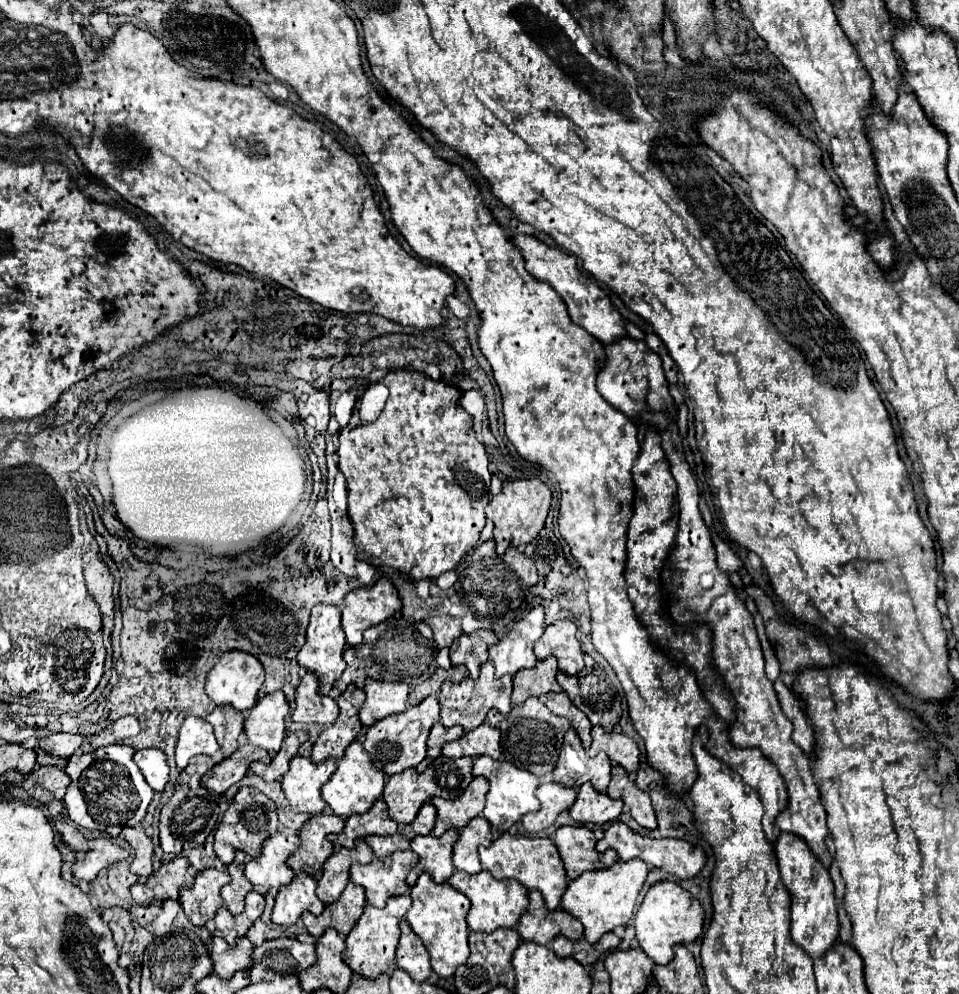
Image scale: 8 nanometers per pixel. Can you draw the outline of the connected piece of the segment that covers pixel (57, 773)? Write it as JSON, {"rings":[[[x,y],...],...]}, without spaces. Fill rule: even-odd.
{"rings":[[[40,766],[38,770],[28,774],[32,786],[42,786],[50,790],[56,798],[64,798],[64,792],[70,784],[70,776],[58,766]]]}

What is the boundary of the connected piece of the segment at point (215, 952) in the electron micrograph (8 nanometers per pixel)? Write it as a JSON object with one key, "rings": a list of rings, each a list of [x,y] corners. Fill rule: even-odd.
{"rings":[[[212,938],[212,948],[210,948],[210,958],[214,964],[214,974],[220,978],[232,978],[234,972],[246,970],[250,966],[250,954],[252,954],[252,944],[248,938],[236,940],[236,946],[228,946],[222,938]]]}

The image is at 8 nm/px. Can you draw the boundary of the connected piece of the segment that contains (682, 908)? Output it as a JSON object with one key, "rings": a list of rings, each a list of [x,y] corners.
{"rings":[[[668,880],[650,886],[634,918],[636,940],[640,942],[640,948],[656,964],[668,964],[674,956],[672,948],[676,944],[694,942],[702,934],[702,924],[704,924],[704,908],[700,906],[700,902],[688,890]]]}

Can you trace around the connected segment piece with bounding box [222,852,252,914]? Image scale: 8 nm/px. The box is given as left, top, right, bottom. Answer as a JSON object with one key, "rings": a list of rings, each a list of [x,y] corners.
{"rings":[[[236,852],[236,860],[228,866],[228,872],[230,872],[232,880],[222,888],[224,906],[232,914],[240,914],[244,910],[244,898],[252,890],[252,884],[244,876],[244,864],[246,864],[246,854],[244,852]]]}

